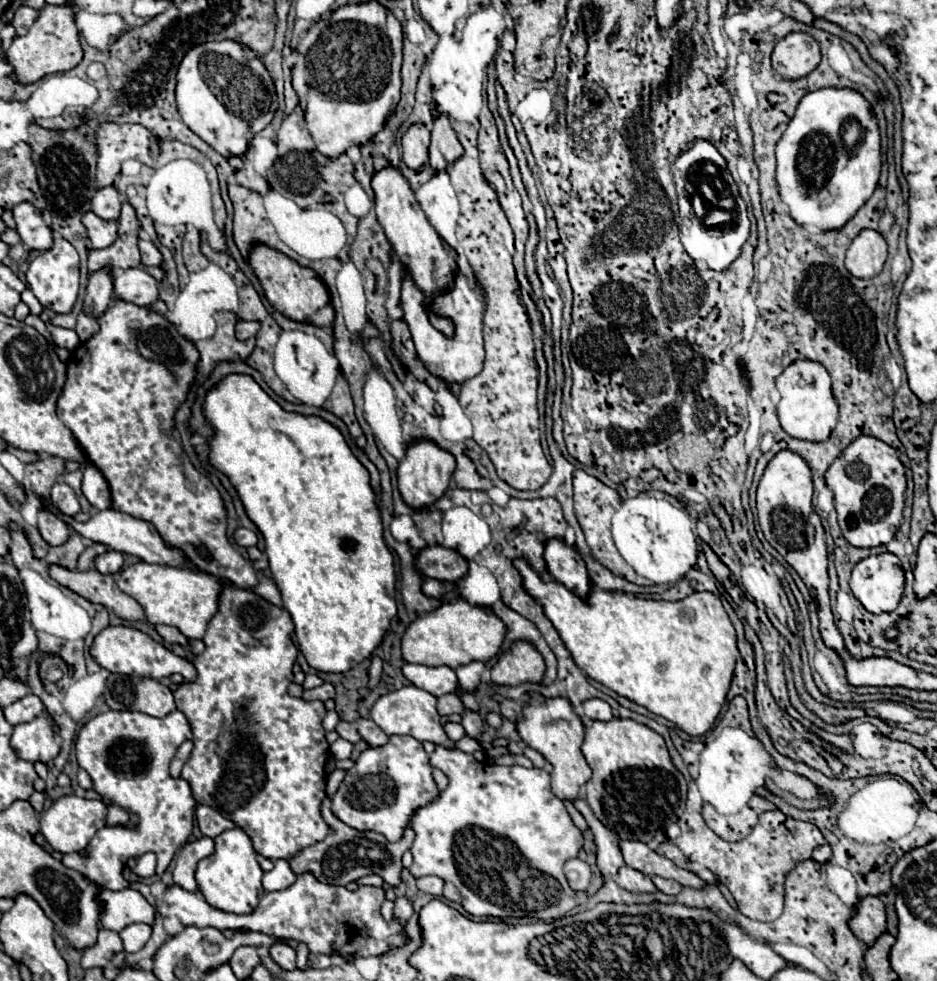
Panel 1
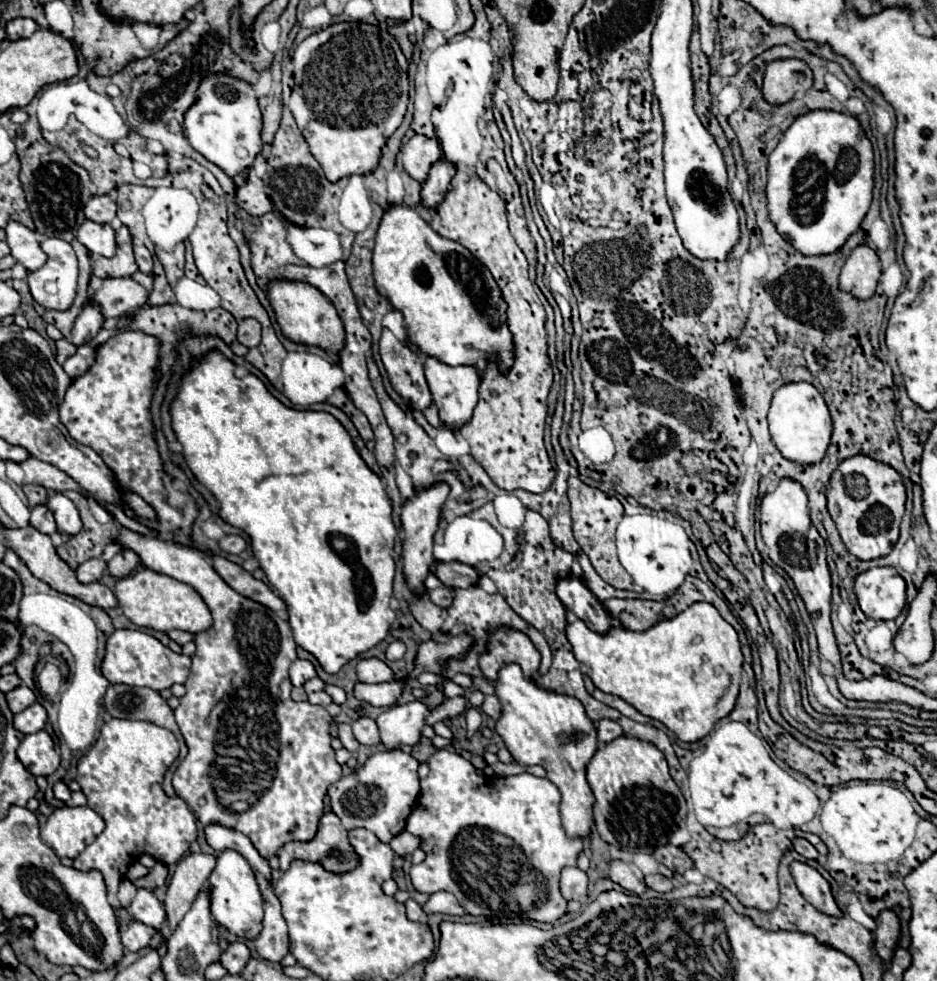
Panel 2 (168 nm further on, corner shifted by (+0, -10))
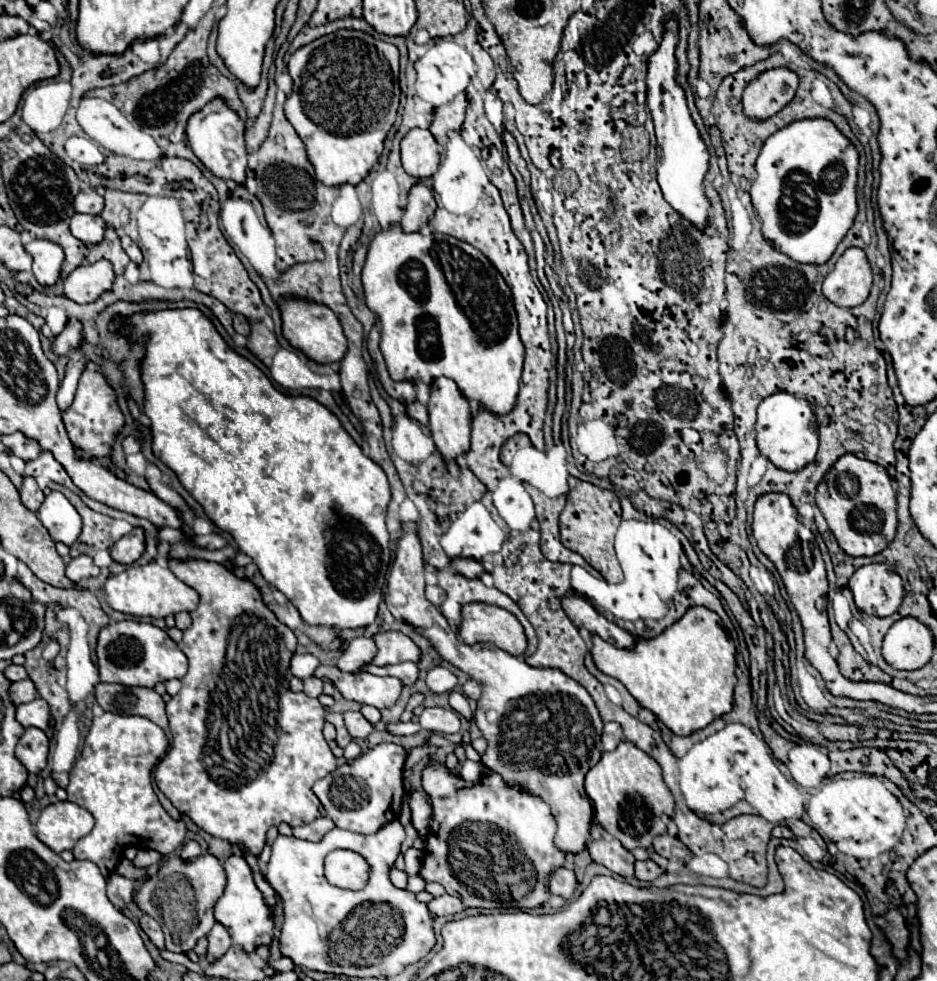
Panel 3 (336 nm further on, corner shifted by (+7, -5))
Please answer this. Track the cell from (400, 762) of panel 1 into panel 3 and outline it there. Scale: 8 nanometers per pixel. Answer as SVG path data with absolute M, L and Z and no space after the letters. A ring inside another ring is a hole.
M380 743L358 759L348 761L314 785L314 793L326 809L326 815L340 829L356 831L362 835L376 833L382 825L398 819L404 799L402 769L406 751L396 743Z

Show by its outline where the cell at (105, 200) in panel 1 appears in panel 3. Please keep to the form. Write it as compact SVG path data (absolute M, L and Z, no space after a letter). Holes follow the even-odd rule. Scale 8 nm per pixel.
M84 189L76 195L74 199L74 209L78 213L88 213L88 215L100 215L104 209L104 197L98 195L94 189Z

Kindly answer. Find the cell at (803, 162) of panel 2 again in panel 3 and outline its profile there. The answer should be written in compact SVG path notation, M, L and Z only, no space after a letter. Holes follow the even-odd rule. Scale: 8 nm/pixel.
M802 119L770 135L756 159L756 181L752 183L752 203L762 217L764 237L782 253L798 263L826 263L836 251L842 237L854 223L858 151L848 137L830 119Z

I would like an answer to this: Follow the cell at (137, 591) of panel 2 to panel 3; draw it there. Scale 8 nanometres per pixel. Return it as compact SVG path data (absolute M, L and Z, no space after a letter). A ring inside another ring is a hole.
M152 561L148 565L128 565L122 573L110 575L104 585L106 601L114 611L134 615L134 617L154 617L164 619L180 611L192 613L198 607L198 593L182 583L164 563Z

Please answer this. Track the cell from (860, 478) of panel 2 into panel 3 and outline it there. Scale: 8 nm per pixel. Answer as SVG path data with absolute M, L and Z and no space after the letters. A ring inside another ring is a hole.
M852 453L840 457L816 491L816 505L828 521L838 545L850 557L876 555L888 547L896 533L896 493L888 471L872 461L858 459Z

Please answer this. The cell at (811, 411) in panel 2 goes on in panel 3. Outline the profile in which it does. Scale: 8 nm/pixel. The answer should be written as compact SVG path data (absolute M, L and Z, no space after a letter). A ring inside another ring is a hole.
M774 393L766 397L758 405L758 421L756 421L756 443L758 449L780 469L798 471L814 461L818 451L818 421L814 417L814 409L804 397L792 393Z

